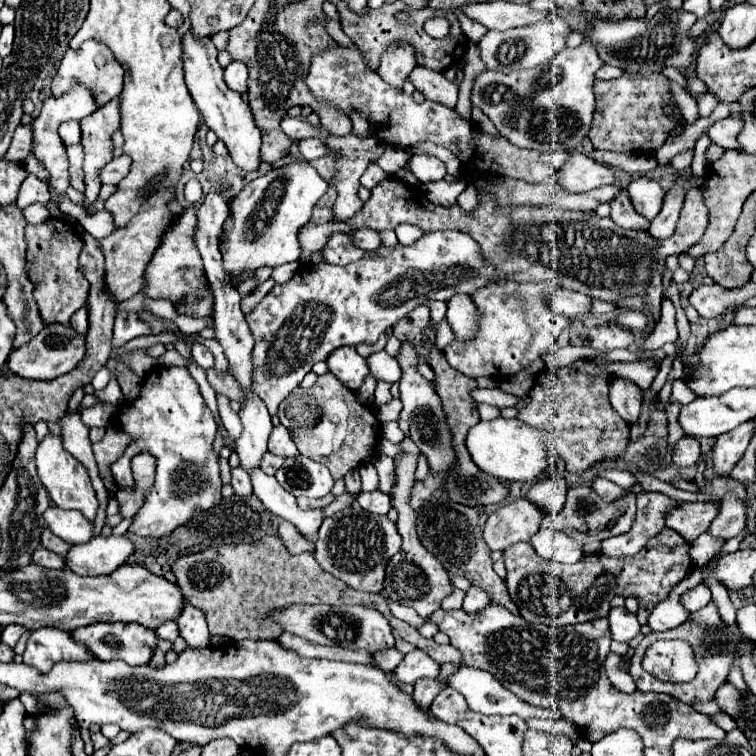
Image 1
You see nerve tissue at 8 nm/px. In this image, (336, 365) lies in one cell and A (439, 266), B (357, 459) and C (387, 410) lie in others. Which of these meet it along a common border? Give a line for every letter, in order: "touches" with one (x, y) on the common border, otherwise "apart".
A: touches (338, 349)
B: touches (340, 381)
C: apart

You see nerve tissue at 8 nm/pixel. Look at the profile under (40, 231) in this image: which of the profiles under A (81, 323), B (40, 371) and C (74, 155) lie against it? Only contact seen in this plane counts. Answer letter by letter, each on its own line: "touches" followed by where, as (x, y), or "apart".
A: touches (76, 310)
B: touches (57, 322)
C: apart

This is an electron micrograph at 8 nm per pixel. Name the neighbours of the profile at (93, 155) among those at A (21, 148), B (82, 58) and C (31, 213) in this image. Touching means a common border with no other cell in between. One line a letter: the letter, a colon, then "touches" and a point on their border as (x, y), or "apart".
A: apart
B: touches (108, 102)
C: apart

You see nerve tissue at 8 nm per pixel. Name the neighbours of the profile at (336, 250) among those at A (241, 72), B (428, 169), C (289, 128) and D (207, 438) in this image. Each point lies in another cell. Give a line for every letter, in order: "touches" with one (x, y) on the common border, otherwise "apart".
A: apart
B: apart
C: apart
D: apart

